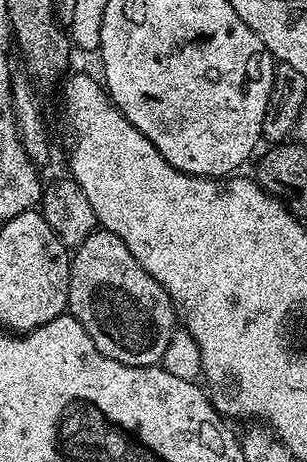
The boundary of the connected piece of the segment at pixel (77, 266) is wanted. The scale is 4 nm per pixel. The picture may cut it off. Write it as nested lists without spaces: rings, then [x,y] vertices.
[[[99,227],[73,250],[68,299],[69,316],[76,318],[80,327],[88,331],[92,343],[96,343],[96,351],[108,359],[116,359],[116,363],[125,365],[158,365],[164,351],[168,351],[168,343],[176,328],[174,305],[164,287],[160,287],[160,283],[156,283],[156,279],[152,279],[140,263],[136,263],[136,255],[132,255],[132,251],[128,251],[128,247],[119,237],[112,235],[112,231]]]

